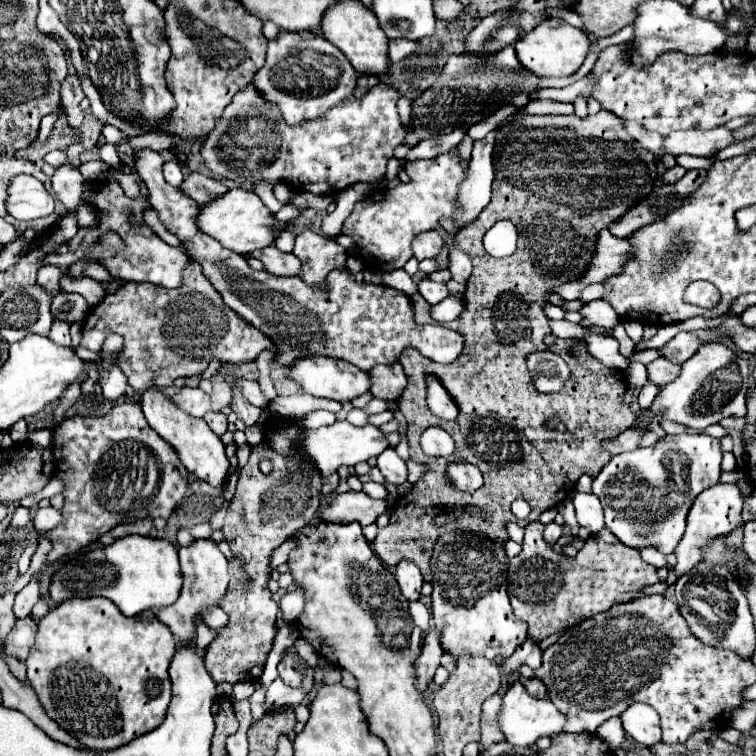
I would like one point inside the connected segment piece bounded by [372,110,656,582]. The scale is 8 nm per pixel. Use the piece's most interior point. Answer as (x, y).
(552, 172)

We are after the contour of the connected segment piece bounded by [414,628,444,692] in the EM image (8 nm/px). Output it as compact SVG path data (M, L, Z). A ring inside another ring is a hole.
M432 628L426 636L424 636L424 646L422 646L422 654L416 660L416 686L418 690L426 690L428 682L434 678L436 668L440 666L440 658L442 658L442 646L440 646L440 630Z

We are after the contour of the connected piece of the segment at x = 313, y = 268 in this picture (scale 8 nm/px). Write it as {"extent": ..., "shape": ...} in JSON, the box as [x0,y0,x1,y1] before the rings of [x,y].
{"extent":[294,230,348,284],"shape":[[[308,230],[296,236],[294,256],[298,256],[304,264],[300,278],[306,284],[324,282],[330,270],[346,268],[344,262],[348,258],[346,250],[336,240],[320,236],[316,232],[308,232]]]}

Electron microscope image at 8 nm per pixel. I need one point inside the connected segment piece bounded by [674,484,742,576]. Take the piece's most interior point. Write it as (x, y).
(716, 511)

